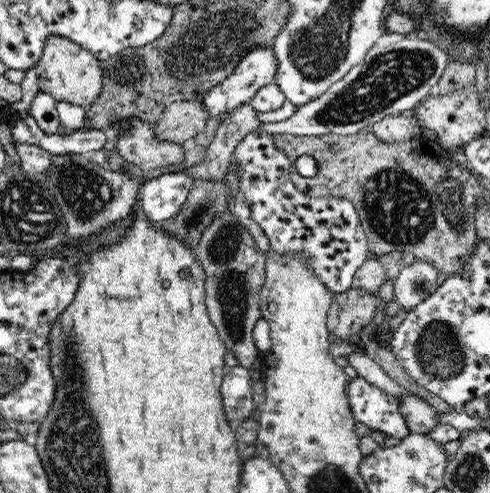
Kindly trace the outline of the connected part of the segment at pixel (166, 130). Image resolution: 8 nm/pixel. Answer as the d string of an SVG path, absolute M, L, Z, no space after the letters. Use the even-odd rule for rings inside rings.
M199 99L177 101L168 104L163 116L153 124L153 135L159 141L171 141L186 147L205 130L209 118Z

